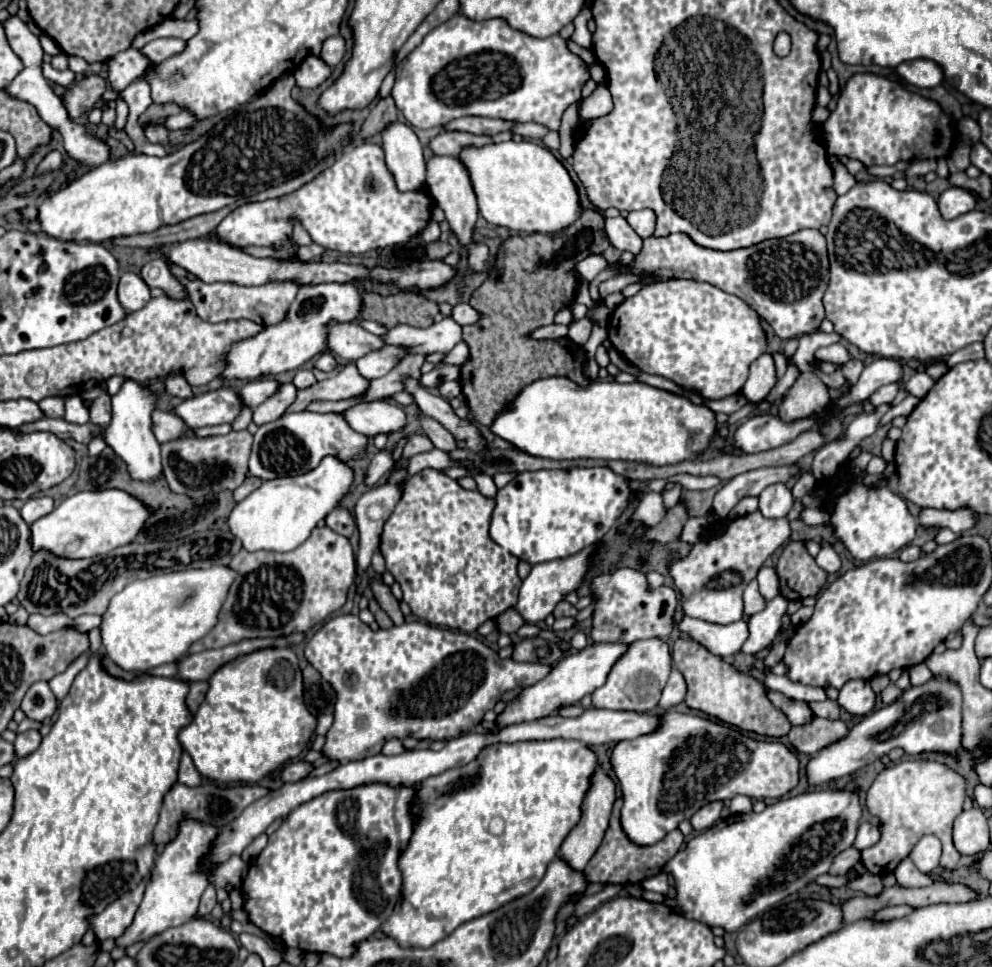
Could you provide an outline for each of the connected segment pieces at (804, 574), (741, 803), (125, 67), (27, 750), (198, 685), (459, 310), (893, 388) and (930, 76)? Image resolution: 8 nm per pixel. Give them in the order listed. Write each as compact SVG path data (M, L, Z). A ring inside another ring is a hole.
M788 542L784 546L776 572L780 578L780 594L786 600L816 596L828 578L828 572L808 554L804 542Z
M736 796L730 800L730 810L732 814L746 814L752 810L752 800L748 796Z
M128 48L118 54L114 54L108 62L108 84L112 86L114 92L122 92L126 86L130 86L136 78L140 78L146 68L150 66L148 58L142 58L140 50Z
M28 730L28 732L22 732L16 736L16 742L14 742L14 754L16 754L16 760L32 754L38 746L40 746L40 732L38 730Z
M192 682L190 684L190 692L188 692L188 698L186 698L186 704L188 704L188 708L190 708L192 714L202 704L206 692L208 692L208 682Z
M456 304L452 308L452 318L460 326L470 326L470 324L476 324L480 320L480 312L474 310L470 304Z
M886 384L886 386L880 386L872 396L870 396L870 402L874 406L880 406L880 404L890 404L894 400L898 392L898 384Z
M910 60L910 62L902 62L896 72L910 84L916 88L934 88L942 82L944 74L942 68L932 62L932 60Z

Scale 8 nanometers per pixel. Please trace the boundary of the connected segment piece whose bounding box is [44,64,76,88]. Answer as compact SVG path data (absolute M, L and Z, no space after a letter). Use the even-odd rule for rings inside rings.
M44 64L44 74L54 82L54 84L60 84L64 88L68 88L74 80L76 80L76 74L72 70L64 70L64 72L58 72L54 68L50 68L48 64Z

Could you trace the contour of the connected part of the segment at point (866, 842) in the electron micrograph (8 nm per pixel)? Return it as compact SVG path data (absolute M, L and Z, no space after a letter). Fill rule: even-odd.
M862 822L858 826L858 834L856 834L856 840L854 840L854 848L856 850L864 850L868 846L874 846L876 842L880 840L880 830L868 822Z

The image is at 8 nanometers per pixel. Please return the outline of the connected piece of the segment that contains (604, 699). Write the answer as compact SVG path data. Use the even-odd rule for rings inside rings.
M646 638L628 644L626 652L614 662L606 684L592 692L592 706L594 708L608 708L608 710L632 710L632 712L650 712L658 706L658 698L666 686L670 676L672 658L670 648L660 638Z

